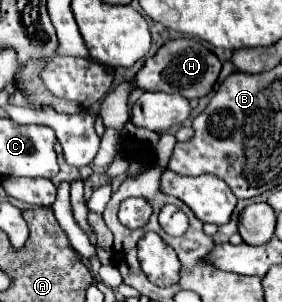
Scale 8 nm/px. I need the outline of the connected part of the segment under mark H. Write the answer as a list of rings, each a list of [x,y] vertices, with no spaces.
[[[188,37],[166,41],[156,55],[144,61],[144,67],[134,77],[134,85],[144,91],[164,91],[164,93],[180,93],[186,99],[200,99],[208,95],[218,79],[222,63],[218,57],[206,49],[204,43]]]

